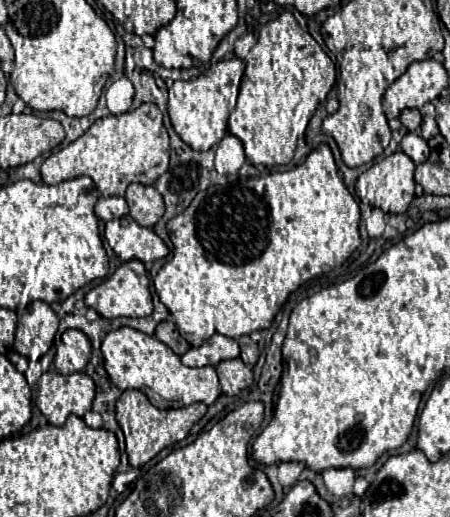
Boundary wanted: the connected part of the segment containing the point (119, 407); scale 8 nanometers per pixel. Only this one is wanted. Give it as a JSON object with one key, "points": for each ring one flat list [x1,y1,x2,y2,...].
{"points":[[124,391,120,399,116,401,115,414,120,428,125,436,126,448,129,464,132,467,140,467,148,463,152,457,156,457,164,447,174,445,190,433,192,425,202,419,206,413,204,403,192,403,182,409,156,409,142,391]]}

